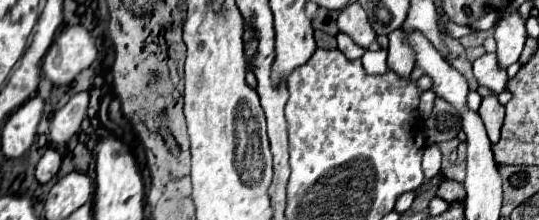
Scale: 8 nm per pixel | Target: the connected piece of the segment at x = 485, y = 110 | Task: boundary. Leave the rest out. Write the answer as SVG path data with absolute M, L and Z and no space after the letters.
M486 96L478 114L482 116L482 122L486 126L488 138L492 144L496 144L500 140L500 130L502 130L502 122L504 122L504 114L506 108L498 102L496 96Z

